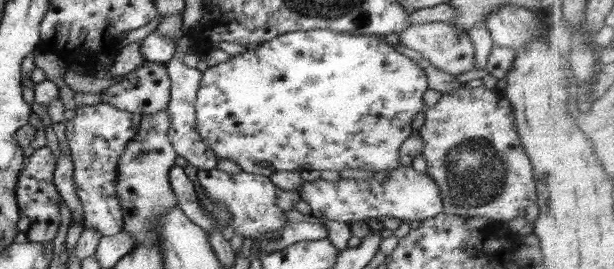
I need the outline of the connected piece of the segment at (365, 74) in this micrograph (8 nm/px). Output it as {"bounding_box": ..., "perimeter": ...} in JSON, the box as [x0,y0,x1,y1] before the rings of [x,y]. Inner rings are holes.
{"bounding_box":[196,30,428,177],"perimeter":[[[305,30],[280,34],[275,38],[258,43],[244,53],[231,55],[226,62],[207,67],[202,72],[200,87],[196,94],[196,132],[209,144],[218,160],[226,158],[239,165],[242,171],[269,177],[274,172],[337,171],[345,175],[348,171],[364,169],[373,173],[395,170],[401,165],[401,146],[412,136],[411,123],[423,109],[423,94],[428,89],[427,75],[423,68],[410,57],[399,53],[385,40],[385,36],[361,36],[361,34],[339,33],[333,30]]]}

